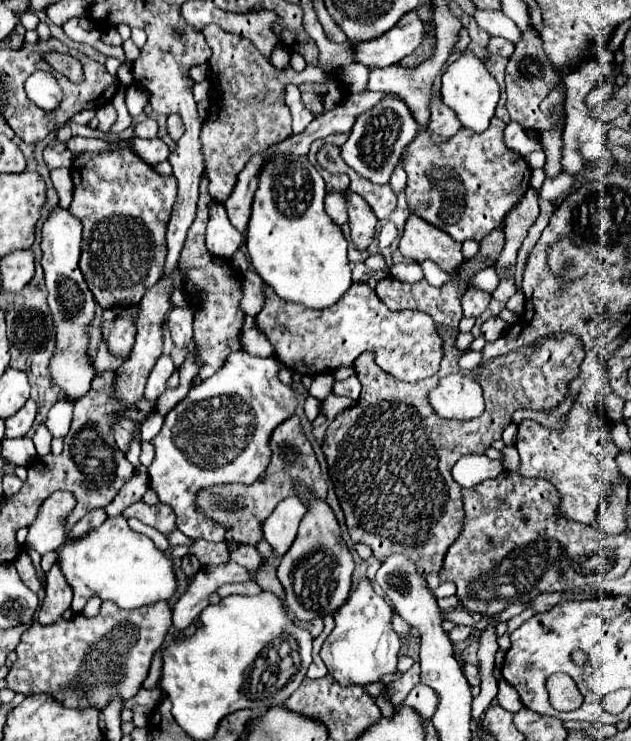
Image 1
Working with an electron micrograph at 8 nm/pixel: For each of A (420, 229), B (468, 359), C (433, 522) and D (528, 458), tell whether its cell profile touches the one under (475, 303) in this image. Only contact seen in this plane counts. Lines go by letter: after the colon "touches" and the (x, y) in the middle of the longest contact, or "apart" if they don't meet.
A: apart
B: apart
C: touches (460, 302)
D: apart

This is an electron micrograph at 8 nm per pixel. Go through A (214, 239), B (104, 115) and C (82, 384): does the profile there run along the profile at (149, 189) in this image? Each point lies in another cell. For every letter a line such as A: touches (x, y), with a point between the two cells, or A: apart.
A: apart
B: apart
C: touches (80, 255)

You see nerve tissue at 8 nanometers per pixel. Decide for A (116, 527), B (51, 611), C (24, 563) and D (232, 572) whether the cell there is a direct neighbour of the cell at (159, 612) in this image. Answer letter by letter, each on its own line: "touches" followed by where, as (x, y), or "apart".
A: touches (132, 608)
B: touches (49, 624)
C: apart
D: touches (171, 616)

